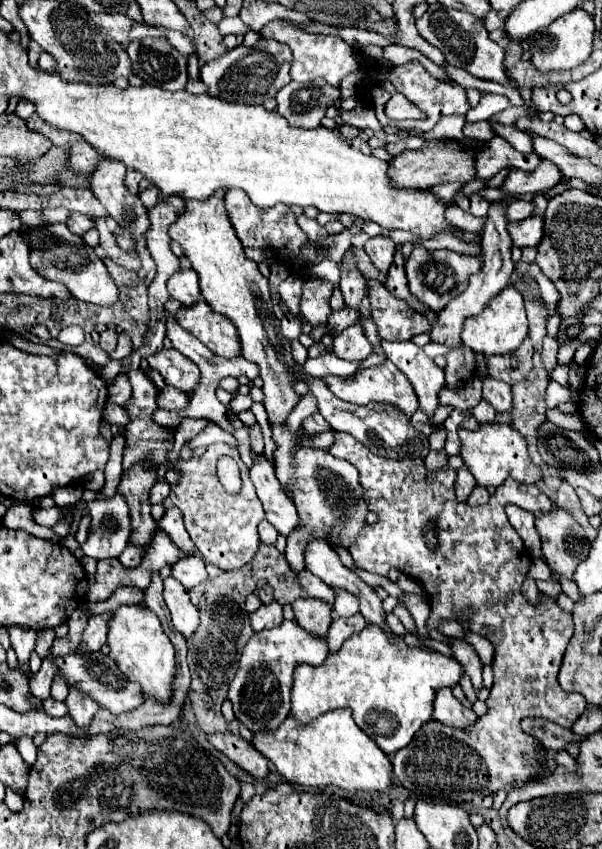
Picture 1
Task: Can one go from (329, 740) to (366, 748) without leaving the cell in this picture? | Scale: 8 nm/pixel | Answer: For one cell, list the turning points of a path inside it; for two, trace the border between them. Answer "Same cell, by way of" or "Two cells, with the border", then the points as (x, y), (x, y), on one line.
Same cell, by way of (348, 750)

